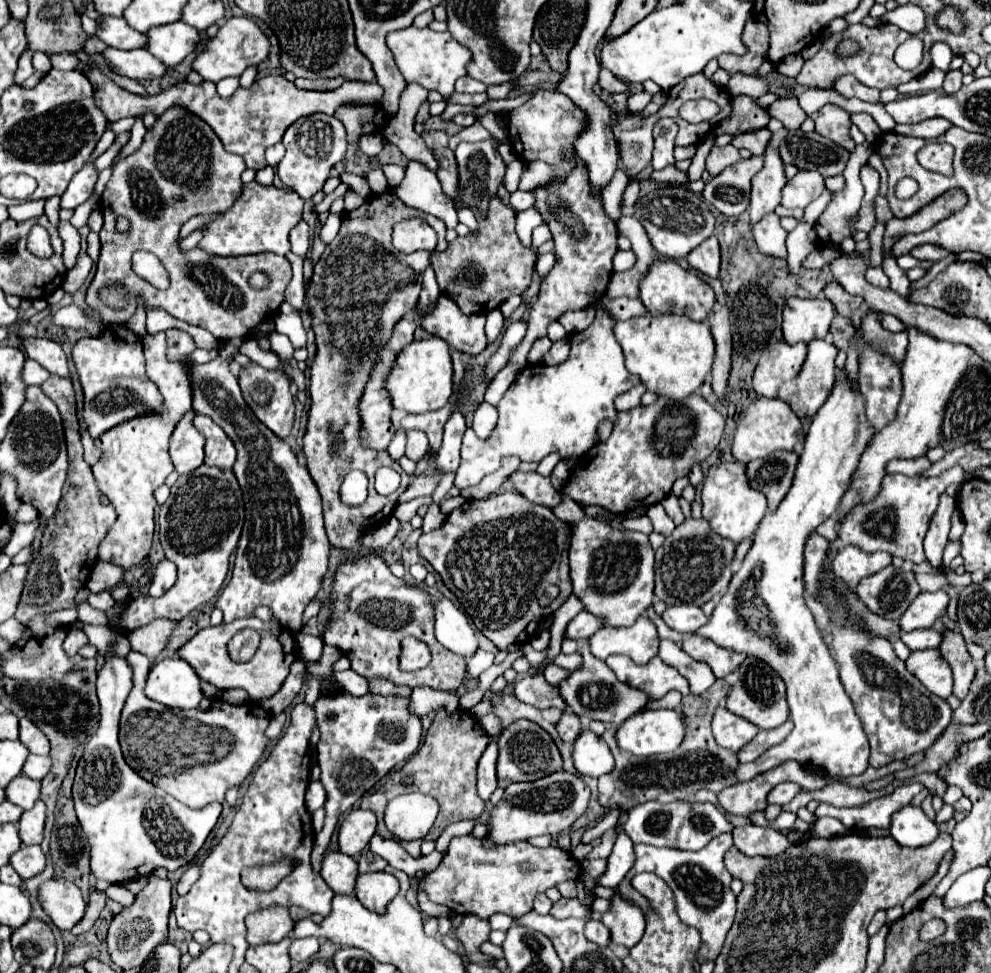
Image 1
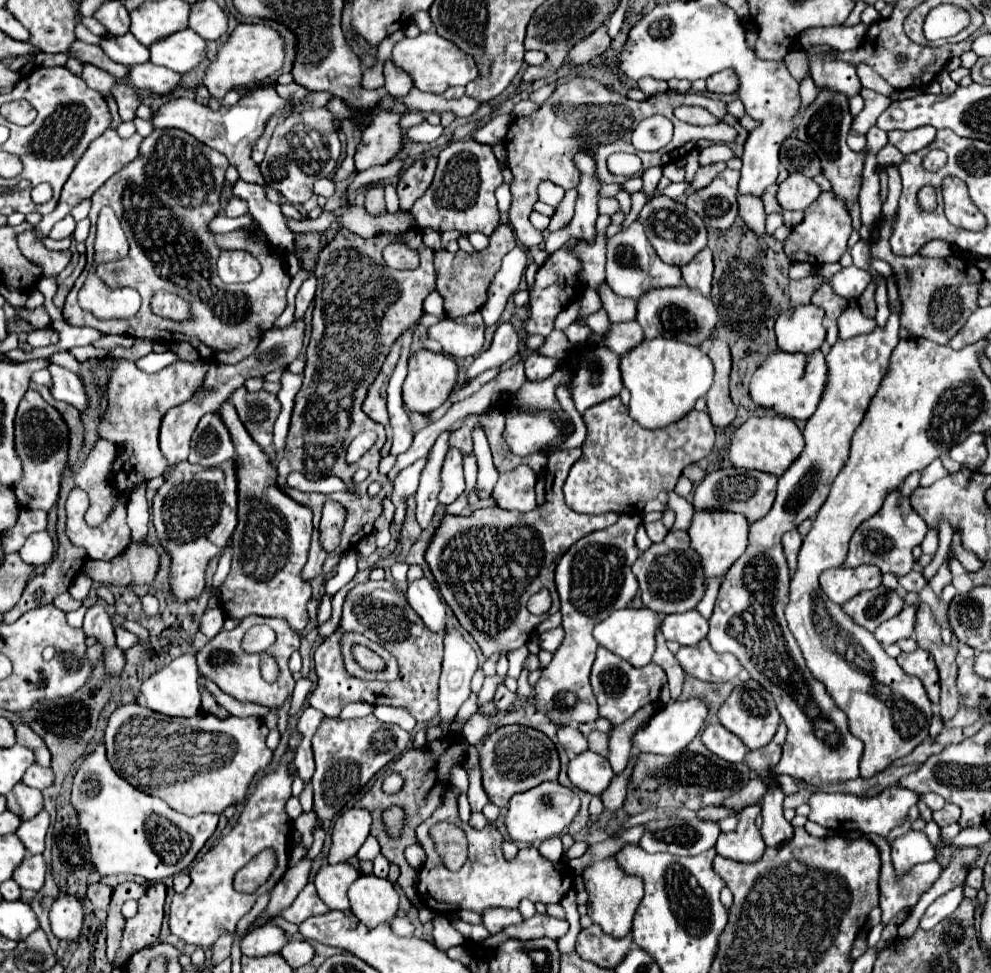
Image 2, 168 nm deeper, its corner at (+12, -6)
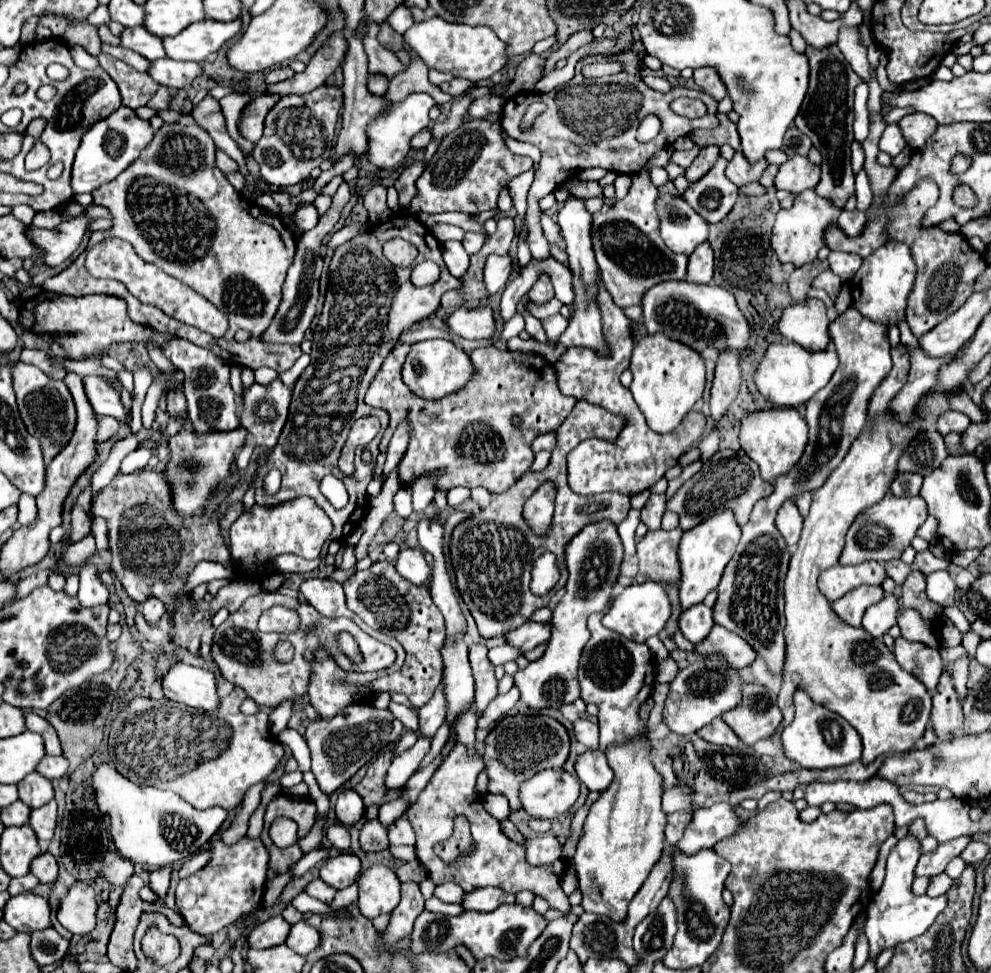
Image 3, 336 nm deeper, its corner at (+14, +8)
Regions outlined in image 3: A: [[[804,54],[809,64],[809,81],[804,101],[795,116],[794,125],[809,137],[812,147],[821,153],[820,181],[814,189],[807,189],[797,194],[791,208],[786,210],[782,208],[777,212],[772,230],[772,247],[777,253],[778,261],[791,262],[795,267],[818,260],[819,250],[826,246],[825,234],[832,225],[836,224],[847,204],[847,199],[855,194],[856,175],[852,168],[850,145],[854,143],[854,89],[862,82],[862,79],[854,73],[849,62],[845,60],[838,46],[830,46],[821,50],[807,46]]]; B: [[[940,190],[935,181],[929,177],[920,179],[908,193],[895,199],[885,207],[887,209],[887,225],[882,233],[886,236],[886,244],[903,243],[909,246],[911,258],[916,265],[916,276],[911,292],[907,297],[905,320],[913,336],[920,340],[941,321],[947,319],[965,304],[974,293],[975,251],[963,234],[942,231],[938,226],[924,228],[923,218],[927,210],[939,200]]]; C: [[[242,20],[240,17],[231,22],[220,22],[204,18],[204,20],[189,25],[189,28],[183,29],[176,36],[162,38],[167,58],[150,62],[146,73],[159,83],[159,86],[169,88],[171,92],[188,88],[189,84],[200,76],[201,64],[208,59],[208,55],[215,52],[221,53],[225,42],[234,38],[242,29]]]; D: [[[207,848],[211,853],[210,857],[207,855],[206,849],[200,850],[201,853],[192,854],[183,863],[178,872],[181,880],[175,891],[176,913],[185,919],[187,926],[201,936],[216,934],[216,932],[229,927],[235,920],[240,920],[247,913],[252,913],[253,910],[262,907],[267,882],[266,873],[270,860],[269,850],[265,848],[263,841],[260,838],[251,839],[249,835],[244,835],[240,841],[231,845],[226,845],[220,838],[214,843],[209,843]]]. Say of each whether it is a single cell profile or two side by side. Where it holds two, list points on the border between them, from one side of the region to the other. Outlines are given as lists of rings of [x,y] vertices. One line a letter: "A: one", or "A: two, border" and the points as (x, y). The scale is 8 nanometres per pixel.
A: two, border (815, 188), (814, 190), (821, 196), (826, 197), (842, 208)
B: one
C: two, border (167, 58), (190, 60), (200, 64)
D: two, border (209, 857), (203, 866), (181, 879)

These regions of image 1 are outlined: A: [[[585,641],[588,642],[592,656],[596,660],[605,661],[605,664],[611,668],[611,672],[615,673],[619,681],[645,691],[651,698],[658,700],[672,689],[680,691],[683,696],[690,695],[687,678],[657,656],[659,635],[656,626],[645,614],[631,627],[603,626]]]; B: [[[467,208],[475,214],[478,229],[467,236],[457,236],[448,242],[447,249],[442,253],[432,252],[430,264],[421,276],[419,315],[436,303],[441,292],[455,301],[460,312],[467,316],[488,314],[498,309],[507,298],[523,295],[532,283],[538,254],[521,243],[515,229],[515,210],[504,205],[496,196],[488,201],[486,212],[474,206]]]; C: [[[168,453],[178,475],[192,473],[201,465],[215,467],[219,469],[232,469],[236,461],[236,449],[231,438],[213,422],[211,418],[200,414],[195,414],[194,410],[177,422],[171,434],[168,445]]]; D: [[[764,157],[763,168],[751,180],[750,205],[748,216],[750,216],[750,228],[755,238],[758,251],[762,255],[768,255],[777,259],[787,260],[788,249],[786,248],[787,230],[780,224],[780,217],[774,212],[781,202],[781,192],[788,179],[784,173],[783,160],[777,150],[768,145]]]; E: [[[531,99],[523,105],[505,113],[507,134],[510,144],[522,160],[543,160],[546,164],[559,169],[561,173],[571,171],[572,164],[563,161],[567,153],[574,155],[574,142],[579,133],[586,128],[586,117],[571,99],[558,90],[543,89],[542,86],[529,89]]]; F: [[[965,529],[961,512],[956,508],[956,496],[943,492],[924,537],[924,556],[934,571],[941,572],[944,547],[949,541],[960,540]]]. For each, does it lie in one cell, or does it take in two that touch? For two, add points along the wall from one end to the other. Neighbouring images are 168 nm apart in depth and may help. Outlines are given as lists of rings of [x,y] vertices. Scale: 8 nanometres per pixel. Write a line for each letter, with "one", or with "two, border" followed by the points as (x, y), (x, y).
A: two, border (656, 656), (653, 656), (645, 663), (635, 662), (625, 655), (610, 655), (605, 661)
B: two, border (430, 263), (435, 274), (436, 283), (441, 291)
C: two, border (196, 414), (191, 421), (194, 428), (204, 439), (204, 463)
D: two, border (773, 212), (766, 215), (751, 229)
E: one
F: two, border (956, 508), (950, 516), (950, 528), (946, 537), (948, 541)

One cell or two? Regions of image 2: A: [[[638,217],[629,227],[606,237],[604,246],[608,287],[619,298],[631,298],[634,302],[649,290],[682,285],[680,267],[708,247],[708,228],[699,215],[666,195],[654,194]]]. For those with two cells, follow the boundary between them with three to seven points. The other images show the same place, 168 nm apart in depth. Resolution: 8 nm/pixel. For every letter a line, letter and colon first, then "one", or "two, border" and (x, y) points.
A: two, border (638, 219), (656, 254), (665, 262), (675, 264), (679, 268)

